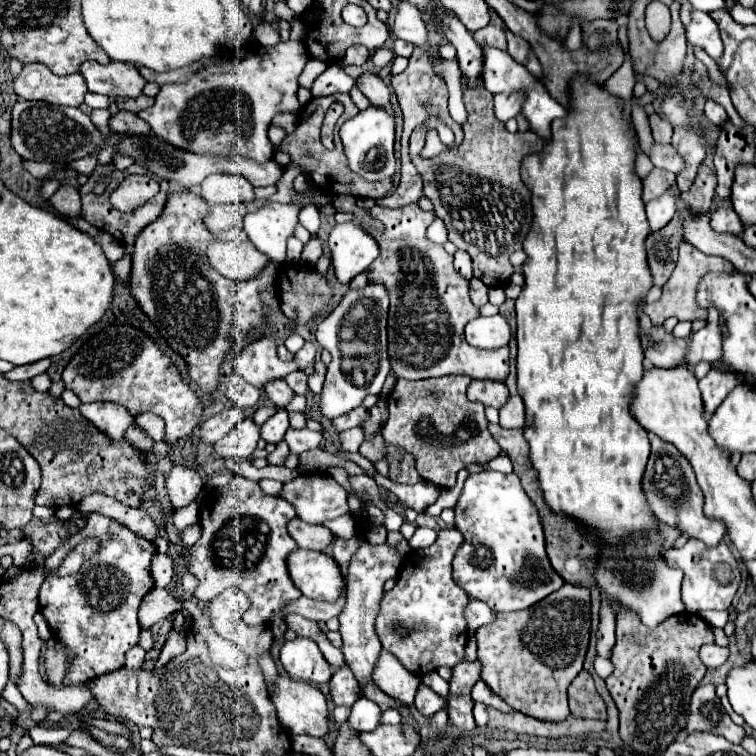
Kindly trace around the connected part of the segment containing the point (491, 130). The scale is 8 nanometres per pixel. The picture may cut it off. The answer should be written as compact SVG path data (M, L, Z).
M464 82L464 106L468 110L468 120L464 122L464 140L462 144L450 150L444 150L442 154L428 158L428 160L414 160L422 180L424 180L424 196L434 204L436 216L444 222L448 230L448 240L456 244L458 250L464 250L472 258L474 276L480 278L486 286L500 286L510 280L514 274L514 268L510 264L510 254L514 250L522 248L522 240L526 238L530 224L532 224L532 204L530 204L530 190L520 180L520 162L530 152L540 152L544 146L544 140L538 140L534 132L524 134L510 134L494 116L492 106L492 94L482 88L474 88L468 82Z

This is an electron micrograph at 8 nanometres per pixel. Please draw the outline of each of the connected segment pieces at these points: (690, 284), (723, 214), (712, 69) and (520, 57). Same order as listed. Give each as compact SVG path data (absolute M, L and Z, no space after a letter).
M682 242L682 244L680 244L680 258L678 258L678 262L676 262L676 268L674 268L670 280L664 284L662 298L660 298L658 302L654 302L654 304L642 304L642 310L650 316L652 324L654 324L654 326L660 326L662 320L666 320L666 318L670 318L670 316L676 316L678 320L690 320L690 322L694 322L694 320L706 320L708 312L702 310L702 308L696 304L696 286L698 286L700 278L702 278L706 272L712 272L712 270L716 270L716 272L732 272L734 266L732 266L728 260L720 258L720 256L704 254L704 252L700 252L698 248L694 248L692 244Z
M726 200L726 204L718 204L718 208L710 214L710 226L716 232L728 232L728 234L742 234L744 230L730 200Z
M694 48L694 54L696 54L696 58L700 58L704 64L706 64L706 68L708 68L708 74L718 82L718 84L726 84L726 80L724 80L724 76L720 74L720 70L718 70L718 64L710 58L710 56L706 56L702 50L698 50L698 48Z
M506 30L506 36L508 36L508 54L516 62L524 64L528 60L528 54L530 54L530 44L524 38L520 38L520 36L516 36L516 34L512 34L508 30Z

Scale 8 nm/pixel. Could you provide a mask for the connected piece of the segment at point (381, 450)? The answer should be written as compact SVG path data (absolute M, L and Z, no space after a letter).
M380 432L376 436L372 436L370 440L364 440L364 458L376 462L384 454L386 454L386 444L384 444L384 438Z

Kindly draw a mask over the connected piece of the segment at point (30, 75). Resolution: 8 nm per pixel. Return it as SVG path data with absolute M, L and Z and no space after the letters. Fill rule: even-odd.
M26 64L14 80L14 88L24 100L42 100L64 106L80 106L88 92L82 74L56 76L44 64Z

